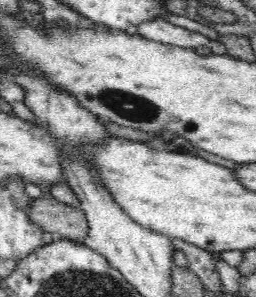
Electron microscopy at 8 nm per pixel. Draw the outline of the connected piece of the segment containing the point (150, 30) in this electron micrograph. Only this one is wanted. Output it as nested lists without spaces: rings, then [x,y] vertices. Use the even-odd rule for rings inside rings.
[[[162,18],[151,19],[142,22],[137,29],[138,34],[144,37],[182,48],[196,49],[199,45],[210,47],[211,53],[216,55],[226,54],[225,45],[217,40],[210,40],[208,37],[198,33],[191,32],[184,27],[174,25]]]

